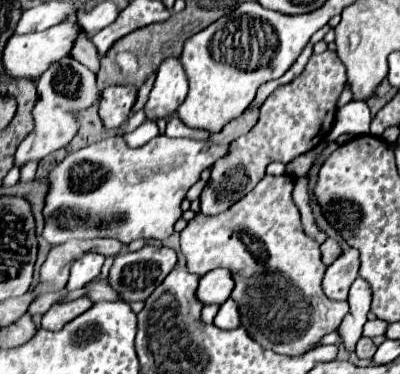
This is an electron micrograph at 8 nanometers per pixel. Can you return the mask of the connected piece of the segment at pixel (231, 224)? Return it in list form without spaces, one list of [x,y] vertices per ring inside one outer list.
[[[264,176],[252,192],[226,212],[206,216],[198,212],[180,232],[188,272],[204,276],[214,268],[228,268],[234,278],[232,298],[240,308],[240,322],[262,348],[298,356],[324,334],[340,326],[347,301],[328,300],[321,281],[326,271],[320,245],[302,232],[300,212],[292,200],[294,176]]]

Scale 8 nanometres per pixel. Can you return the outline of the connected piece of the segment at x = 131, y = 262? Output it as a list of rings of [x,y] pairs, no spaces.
[[[148,244],[148,246],[140,248],[138,252],[118,254],[118,256],[114,258],[112,268],[110,268],[108,284],[118,292],[118,296],[120,296],[124,302],[146,300],[148,294],[152,294],[152,290],[170,274],[170,270],[172,270],[174,266],[176,266],[176,252],[174,252],[172,248]]]

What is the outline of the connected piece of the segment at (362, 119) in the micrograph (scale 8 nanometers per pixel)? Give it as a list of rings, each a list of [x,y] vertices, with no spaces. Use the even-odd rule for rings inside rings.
[[[348,102],[342,106],[336,114],[334,126],[332,126],[332,136],[338,134],[350,134],[350,136],[360,136],[370,132],[370,110],[366,102]]]

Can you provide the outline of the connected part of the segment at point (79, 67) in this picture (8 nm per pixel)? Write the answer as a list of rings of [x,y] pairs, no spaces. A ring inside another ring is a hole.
[[[66,56],[54,64],[36,80],[38,88],[38,102],[34,106],[34,132],[22,142],[22,146],[14,154],[14,166],[24,166],[32,160],[42,160],[54,150],[60,150],[68,146],[68,142],[74,138],[78,130],[76,114],[82,108],[92,106],[92,100],[96,100],[96,74],[88,70],[84,64],[80,64],[76,58]]]

